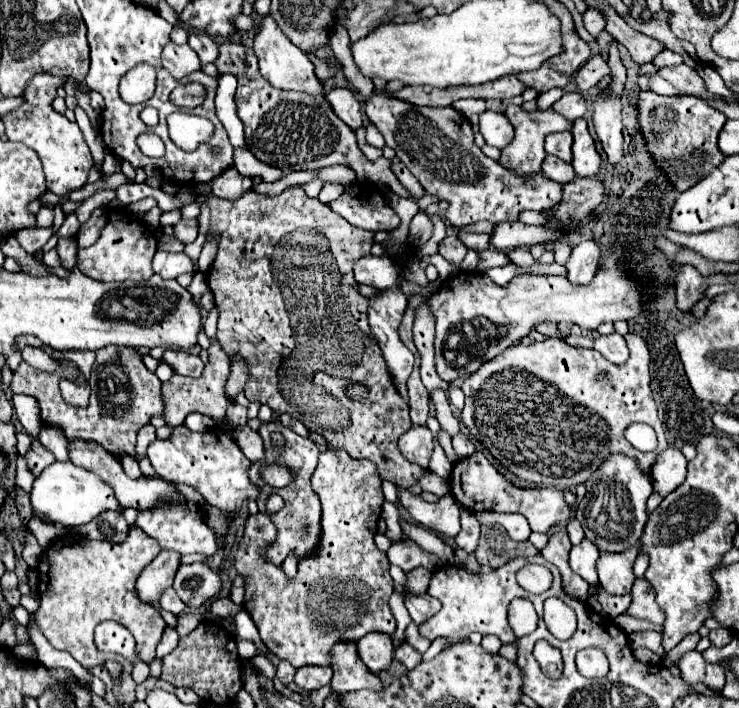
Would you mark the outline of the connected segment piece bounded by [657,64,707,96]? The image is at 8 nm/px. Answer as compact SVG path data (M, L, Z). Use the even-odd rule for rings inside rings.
M679 64L679 66L671 66L671 68L661 68L657 72L661 78L665 78L667 82L671 82L679 92L683 94L707 94L707 84L705 80L689 66Z

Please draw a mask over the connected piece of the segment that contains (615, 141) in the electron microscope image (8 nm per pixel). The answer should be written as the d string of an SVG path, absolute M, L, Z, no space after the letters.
M599 94L593 102L593 124L597 138L613 166L623 158L623 134L621 134L621 102L619 98L603 98Z

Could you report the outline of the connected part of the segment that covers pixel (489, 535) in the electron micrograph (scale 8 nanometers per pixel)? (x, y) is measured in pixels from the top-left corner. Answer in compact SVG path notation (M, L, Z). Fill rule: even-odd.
M487 524L481 526L481 540L479 548L475 550L475 558L479 564L499 568L513 558L531 557L538 553L539 551L529 541L511 540L501 524Z

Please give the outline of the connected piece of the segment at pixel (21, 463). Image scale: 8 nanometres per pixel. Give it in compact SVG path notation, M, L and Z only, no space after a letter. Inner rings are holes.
M19 456L17 458L17 486L21 486L25 492L29 492L31 486L33 486L33 480L35 480L35 476L29 470L27 460L23 456Z

